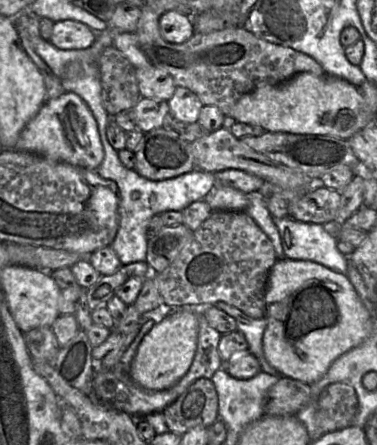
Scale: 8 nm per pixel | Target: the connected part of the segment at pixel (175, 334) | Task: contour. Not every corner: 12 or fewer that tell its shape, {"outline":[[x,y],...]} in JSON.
{"outline":[[179,308],[144,336],[131,379],[163,390],[188,372],[198,315]]}

